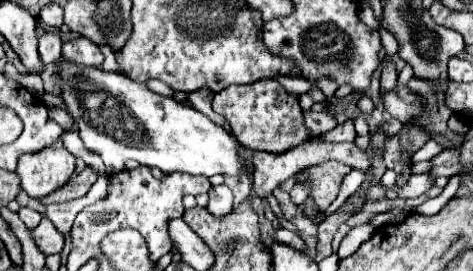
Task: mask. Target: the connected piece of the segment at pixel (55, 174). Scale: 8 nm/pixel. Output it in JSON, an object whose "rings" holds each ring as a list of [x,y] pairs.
{"rings":[[[62,139],[44,147],[40,153],[26,153],[18,161],[16,173],[22,179],[22,189],[34,197],[46,197],[48,193],[60,189],[76,169],[76,157],[70,155]]]}

